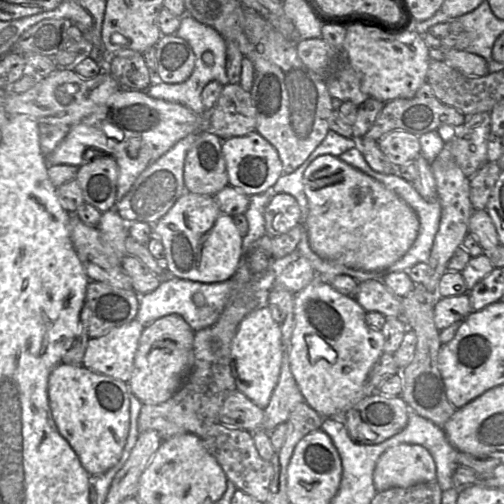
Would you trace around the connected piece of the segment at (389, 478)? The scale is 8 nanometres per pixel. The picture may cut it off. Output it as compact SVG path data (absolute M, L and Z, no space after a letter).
M399 444L387 449L379 457L373 473L377 492L434 482L436 478L432 455L423 446L415 444Z

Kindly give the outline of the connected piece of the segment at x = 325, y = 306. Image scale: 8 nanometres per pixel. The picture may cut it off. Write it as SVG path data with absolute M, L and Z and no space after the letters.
M314 281L301 291L295 294L294 297L294 328L291 339L289 341L289 363L291 373L296 381L296 384L302 393L305 402L324 418L341 418L349 409L354 407L367 395L367 378L368 374L380 358L383 352L384 337L381 330L376 330L370 327L366 322L366 311L359 305L354 297L346 296L334 289L328 282Z

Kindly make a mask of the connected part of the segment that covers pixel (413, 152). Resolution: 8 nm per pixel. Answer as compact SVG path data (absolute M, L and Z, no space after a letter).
M394 130L378 141L382 153L394 167L414 162L421 155L419 137L402 130Z

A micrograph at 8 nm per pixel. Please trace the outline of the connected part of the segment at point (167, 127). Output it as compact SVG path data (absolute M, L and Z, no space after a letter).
M120 89L97 111L70 127L62 142L47 156L48 166L67 164L80 167L91 160L91 153L113 157L119 167L116 203L131 189L150 165L189 134L208 129L208 113L199 115L184 105L156 99L147 91Z

